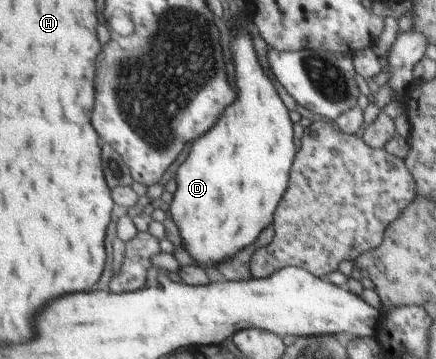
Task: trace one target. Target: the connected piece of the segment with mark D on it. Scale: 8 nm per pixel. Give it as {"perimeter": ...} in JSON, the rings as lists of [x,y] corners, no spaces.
{"perimeter":[[[246,23],[234,39],[234,53],[238,89],[234,105],[224,113],[220,125],[216,125],[212,133],[208,131],[194,141],[185,162],[177,170],[177,190],[168,212],[186,243],[185,250],[200,268],[206,269],[214,269],[236,257],[244,247],[254,245],[262,231],[275,222],[275,214],[287,194],[290,171],[298,151],[290,111],[260,65]]]}

